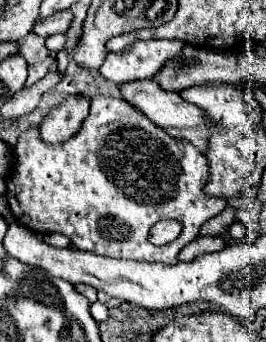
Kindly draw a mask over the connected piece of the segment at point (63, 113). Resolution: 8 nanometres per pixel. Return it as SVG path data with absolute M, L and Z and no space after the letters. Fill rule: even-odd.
M67 95L53 107L41 123L41 135L47 143L61 143L71 139L89 113L91 99L85 95Z

